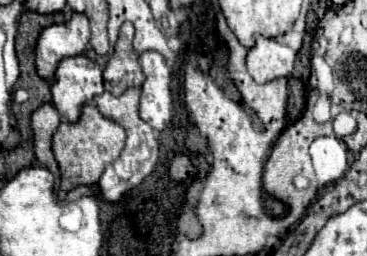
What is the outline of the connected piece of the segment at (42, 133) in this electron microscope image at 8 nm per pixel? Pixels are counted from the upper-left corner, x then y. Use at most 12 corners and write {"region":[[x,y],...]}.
{"region":[[52,104],[40,106],[30,122],[40,164],[54,164],[52,134],[60,114]]}

